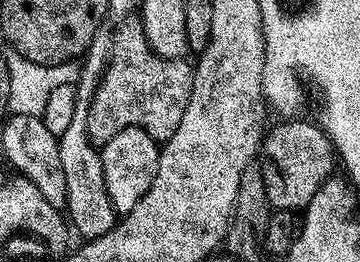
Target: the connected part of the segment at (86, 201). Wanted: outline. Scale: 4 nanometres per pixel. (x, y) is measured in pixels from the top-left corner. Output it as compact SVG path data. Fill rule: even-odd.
M101 32L94 36L94 40L88 45L87 54L83 55L80 67L80 81L75 83L76 107L74 108L74 120L70 120L70 128L59 135L60 159L62 160L62 172L66 180L66 200L68 208L67 217L71 225L81 234L81 239L91 240L110 232L118 221L118 215L110 196L106 192L106 180L100 163L100 150L92 145L86 120L88 119L88 106L104 75L104 69L108 67L108 57L112 55L112 34ZM76 225L76 226L75 226Z

